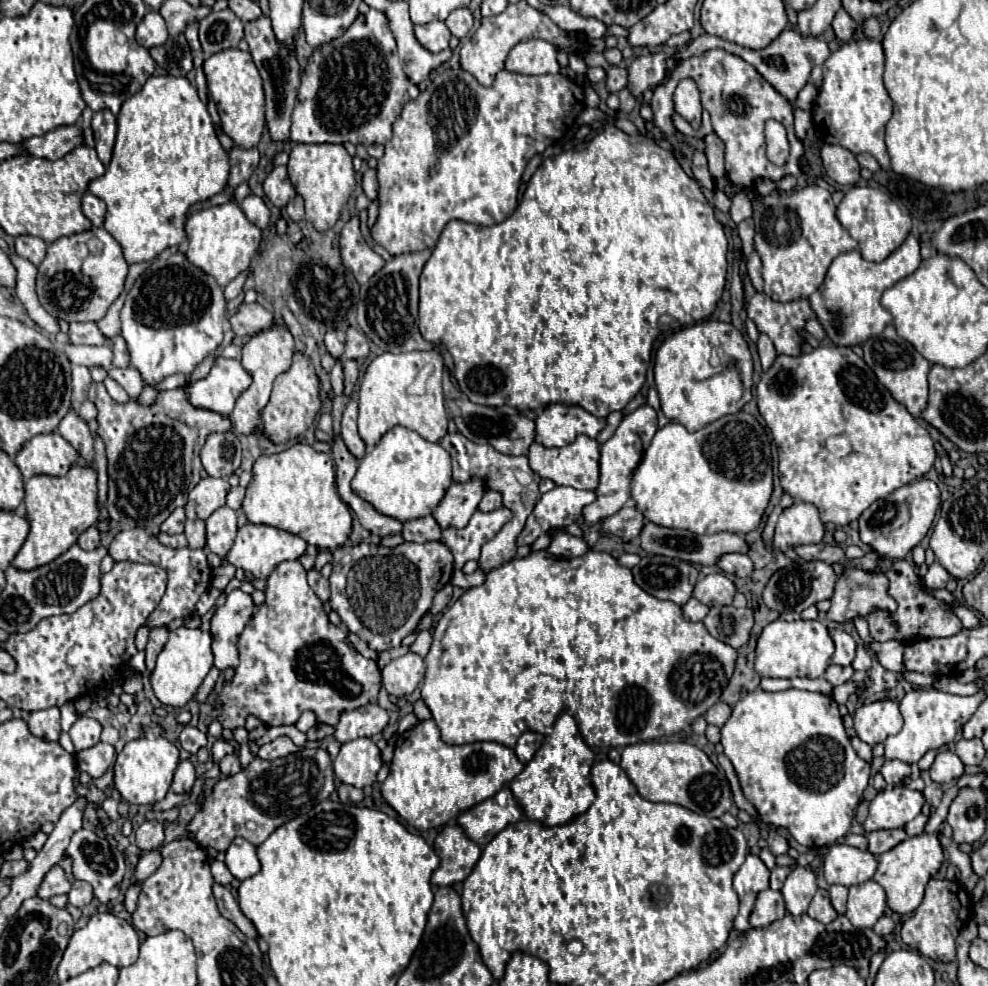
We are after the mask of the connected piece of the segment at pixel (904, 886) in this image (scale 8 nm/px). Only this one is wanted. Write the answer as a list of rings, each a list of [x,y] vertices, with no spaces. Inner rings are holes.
[[[927,833],[909,837],[907,841],[895,845],[891,851],[885,851],[883,855],[877,855],[875,859],[877,859],[877,871],[873,875],[873,881],[877,881],[885,889],[889,909],[893,909],[899,915],[911,915],[923,899],[927,881],[939,871],[943,863],[943,849],[937,833]]]

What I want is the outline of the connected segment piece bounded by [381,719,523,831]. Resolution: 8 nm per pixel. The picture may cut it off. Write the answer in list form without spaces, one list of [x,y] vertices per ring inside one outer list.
[[[433,719],[421,721],[399,735],[391,771],[381,785],[383,799],[415,829],[427,831],[443,827],[465,809],[489,799],[509,785],[523,771],[515,751],[507,745],[483,741],[467,745],[447,745],[439,737]]]

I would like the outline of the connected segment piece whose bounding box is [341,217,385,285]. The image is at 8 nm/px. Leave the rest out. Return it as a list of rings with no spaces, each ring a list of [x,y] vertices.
[[[351,217],[341,231],[341,259],[353,271],[359,285],[367,283],[385,265],[383,257],[365,243],[357,217]]]

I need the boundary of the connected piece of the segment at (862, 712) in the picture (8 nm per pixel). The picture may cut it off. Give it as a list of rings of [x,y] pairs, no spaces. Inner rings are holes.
[[[895,699],[863,703],[855,711],[853,723],[859,739],[869,745],[883,743],[889,735],[897,735],[903,727],[903,719]]]

